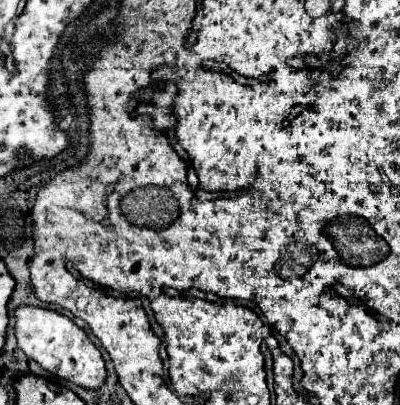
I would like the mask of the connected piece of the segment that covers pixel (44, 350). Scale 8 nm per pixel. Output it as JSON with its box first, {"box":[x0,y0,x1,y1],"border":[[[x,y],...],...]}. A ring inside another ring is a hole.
{"box":[16,307,106,389],"border":[[[18,307],[16,339],[18,339],[18,347],[30,359],[34,359],[38,365],[42,365],[52,375],[58,375],[60,379],[66,379],[84,389],[100,389],[106,381],[104,359],[96,349],[96,345],[76,323],[72,323],[68,317],[56,311],[42,309],[42,307]]]}

